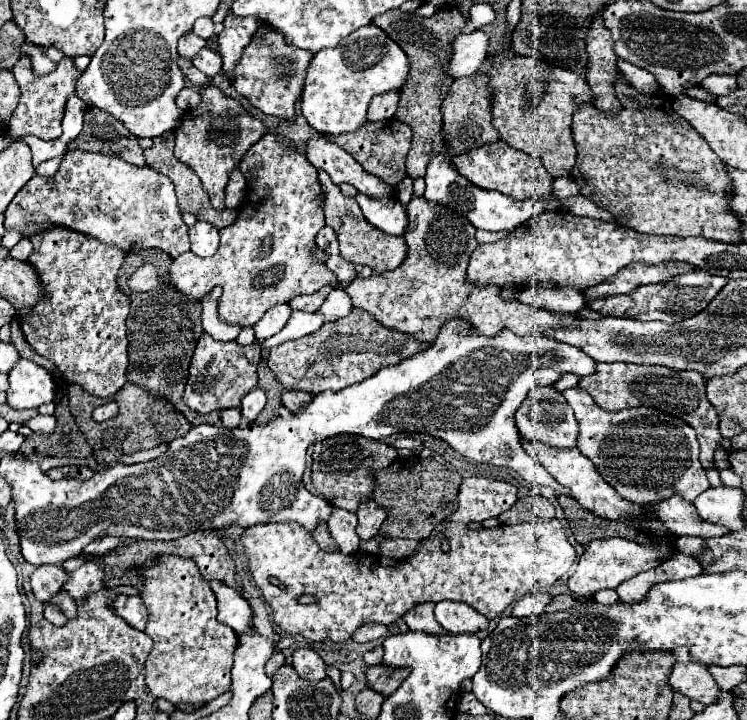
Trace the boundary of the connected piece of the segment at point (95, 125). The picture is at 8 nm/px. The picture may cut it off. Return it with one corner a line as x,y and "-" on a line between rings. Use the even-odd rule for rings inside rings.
99,108
85,110
85,126
81,134
73,142
69,142
67,150
101,152
145,166
145,156
143,148
139,146
139,138
133,136
123,126
123,122
115,120
111,114

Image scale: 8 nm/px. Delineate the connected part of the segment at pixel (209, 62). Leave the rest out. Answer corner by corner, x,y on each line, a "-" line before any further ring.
209,48
199,50
199,54
193,58
193,66
199,68
203,74
207,76
215,76
217,72
221,72
221,56

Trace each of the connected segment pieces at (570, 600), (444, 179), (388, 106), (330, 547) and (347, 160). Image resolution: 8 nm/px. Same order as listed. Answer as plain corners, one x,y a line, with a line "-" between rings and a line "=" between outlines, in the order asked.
565,592
565,594
555,596
555,602
551,602
551,606
547,606
547,612
563,612
563,610
569,610
573,604
575,604
573,594
=
437,154
429,166
427,166
427,174
425,174
425,182
427,182
427,190
425,190
425,198
427,202
435,202
447,208
455,208
459,214
463,214
475,228
479,230
491,230
491,232
501,232
501,230
513,230
519,224
523,224
525,220
529,220
531,216
545,212
545,210
557,210
561,206
561,202
555,198
551,202
543,202
543,198
533,198
527,202
517,202
511,200
507,196
503,196
501,192
489,192
483,190
479,186
473,186
465,176
461,176
447,160
443,154
=
399,92
379,94
371,100
369,110
367,110
367,118
369,120
389,120
395,116
397,106
399,106
=
323,524
323,526
319,526
319,530
315,530
313,538
315,538
315,542
317,542
325,552
337,552
337,550
339,550
337,542
329,536
329,530
327,530
327,526
325,526
325,524
=
317,134
315,138
311,138
305,152
307,152
307,160
315,168
325,170
331,176
333,184
337,186
347,182
369,198
393,196
393,188
387,182
383,180
379,182
377,176
371,176
369,172
365,172
363,166
355,158
351,158
351,154
347,154
337,144
329,142
323,134

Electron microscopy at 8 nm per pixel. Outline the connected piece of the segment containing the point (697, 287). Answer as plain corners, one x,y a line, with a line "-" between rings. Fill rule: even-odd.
695,268
695,270
689,272
689,274
683,274
683,276
679,276
679,278
671,278
669,282
639,286
639,288
633,290
631,294
619,294
619,296
613,296
613,298
603,298
603,300
597,300
597,302
587,304
587,306
593,308
595,312
601,312
603,316
633,318
633,320
641,320
641,322
661,320
661,322
675,324
675,322
679,322
679,320
687,320
687,318
695,316
697,312
705,310
707,304
719,294
719,290
721,290
727,282
729,282
729,278
715,276
715,274
709,274
707,270

